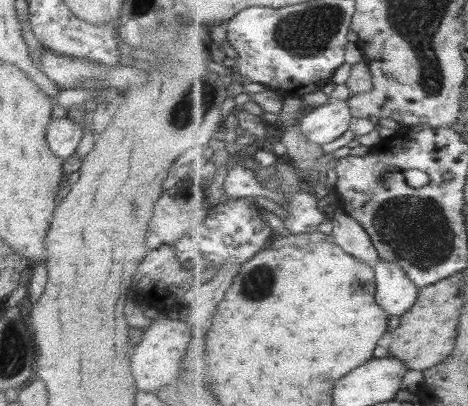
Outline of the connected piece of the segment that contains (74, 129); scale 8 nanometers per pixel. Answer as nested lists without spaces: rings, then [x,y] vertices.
[[[66,116],[60,119],[50,118],[48,127],[44,131],[44,140],[46,140],[48,149],[54,157],[62,161],[75,154],[81,137],[80,125]]]

